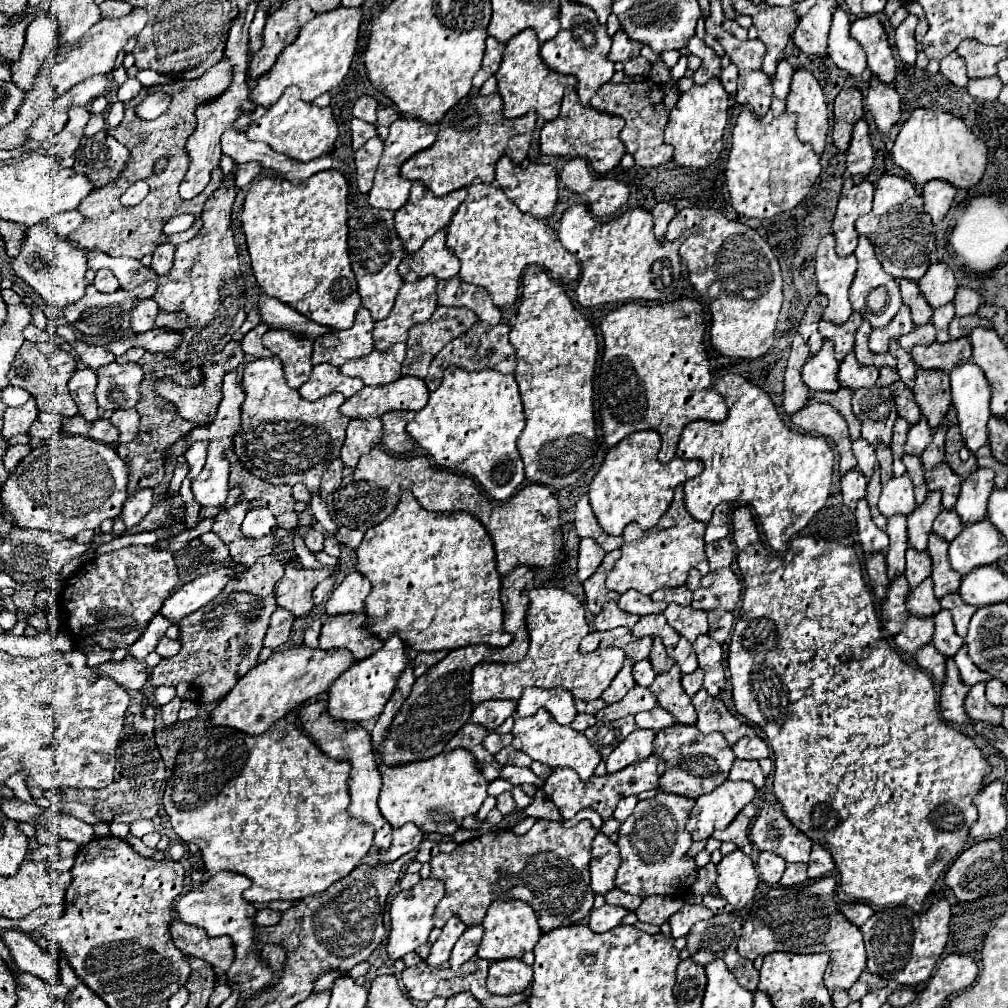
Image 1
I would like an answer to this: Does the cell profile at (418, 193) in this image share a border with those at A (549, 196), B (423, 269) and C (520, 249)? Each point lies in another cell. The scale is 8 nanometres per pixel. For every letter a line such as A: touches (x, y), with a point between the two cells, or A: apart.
A: apart
B: touches (426, 240)
C: touches (458, 206)

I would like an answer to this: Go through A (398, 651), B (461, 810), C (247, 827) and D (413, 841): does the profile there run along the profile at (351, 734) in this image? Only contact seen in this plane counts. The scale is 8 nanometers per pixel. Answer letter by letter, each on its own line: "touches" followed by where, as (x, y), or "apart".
A: touches (334, 718)
B: touches (377, 801)
C: touches (347, 782)
D: touches (389, 845)

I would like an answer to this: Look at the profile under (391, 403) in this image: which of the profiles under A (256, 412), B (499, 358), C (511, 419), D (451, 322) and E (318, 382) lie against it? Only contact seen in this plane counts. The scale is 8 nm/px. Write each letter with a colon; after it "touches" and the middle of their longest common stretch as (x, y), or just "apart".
A: touches (340, 410)
B: touches (426, 385)
C: touches (426, 402)
D: touches (413, 375)
E: touches (356, 393)

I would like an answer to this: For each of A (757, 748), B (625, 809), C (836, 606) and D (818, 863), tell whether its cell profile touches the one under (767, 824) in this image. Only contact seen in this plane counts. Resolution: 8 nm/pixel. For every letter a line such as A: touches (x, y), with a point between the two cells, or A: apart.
A: apart
B: apart
C: touches (794, 825)
D: touches (810, 853)

